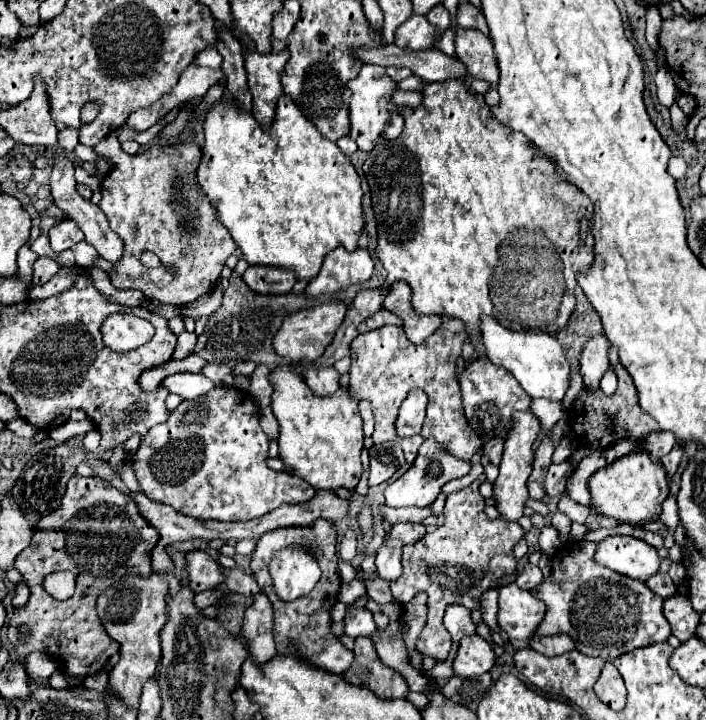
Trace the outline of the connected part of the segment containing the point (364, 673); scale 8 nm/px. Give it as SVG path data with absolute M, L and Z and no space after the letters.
M357 637L353 651L355 651L355 661L343 673L343 677L349 683L369 687L383 699L397 699L408 694L410 690L405 679L397 671L385 667L379 661L375 645L369 637Z

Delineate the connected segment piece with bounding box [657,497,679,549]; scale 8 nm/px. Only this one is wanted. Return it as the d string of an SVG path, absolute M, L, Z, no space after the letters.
M667 497L667 499L665 499L662 503L661 515L659 515L657 521L663 523L663 525L667 527L664 547L667 549L673 547L673 543L675 543L675 541L673 541L673 533L675 533L675 529L677 529L677 525L679 525L679 513L677 513L676 499L673 499L673 497Z

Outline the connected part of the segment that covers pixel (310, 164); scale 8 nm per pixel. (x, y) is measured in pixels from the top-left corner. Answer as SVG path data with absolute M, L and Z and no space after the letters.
M281 97L277 105L275 125L265 133L251 113L243 113L235 107L235 101L221 101L209 111L205 123L203 159L197 169L201 191L217 211L221 225L229 229L243 259L249 265L267 265L293 271L297 281L313 281L321 269L321 263L335 247L355 251L359 237L365 229L363 215L363 191L359 175L341 149L319 135L315 125L303 117L291 97Z

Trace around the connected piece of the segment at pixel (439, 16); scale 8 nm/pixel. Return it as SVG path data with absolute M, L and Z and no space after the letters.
M437 5L435 9L431 9L431 13L427 13L427 21L435 23L435 29L437 29L439 35L451 27L449 13L447 13L447 9L443 5Z

